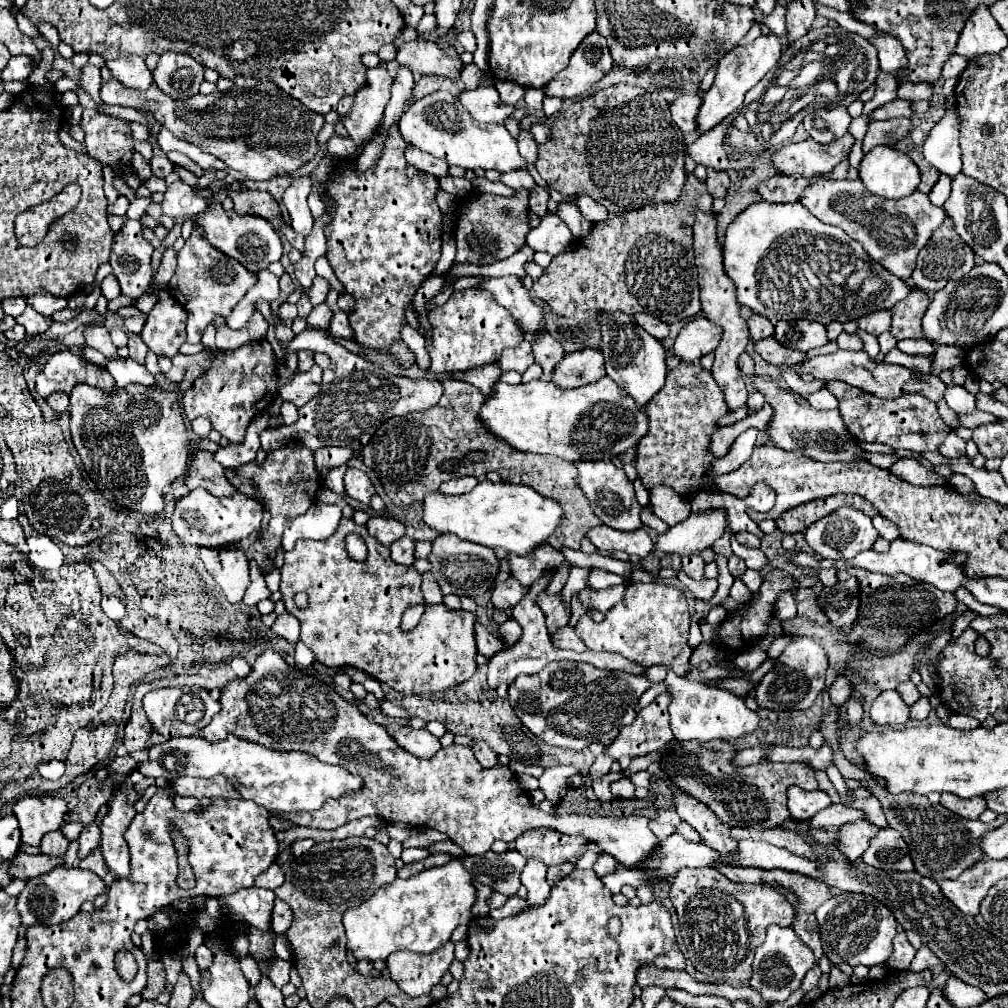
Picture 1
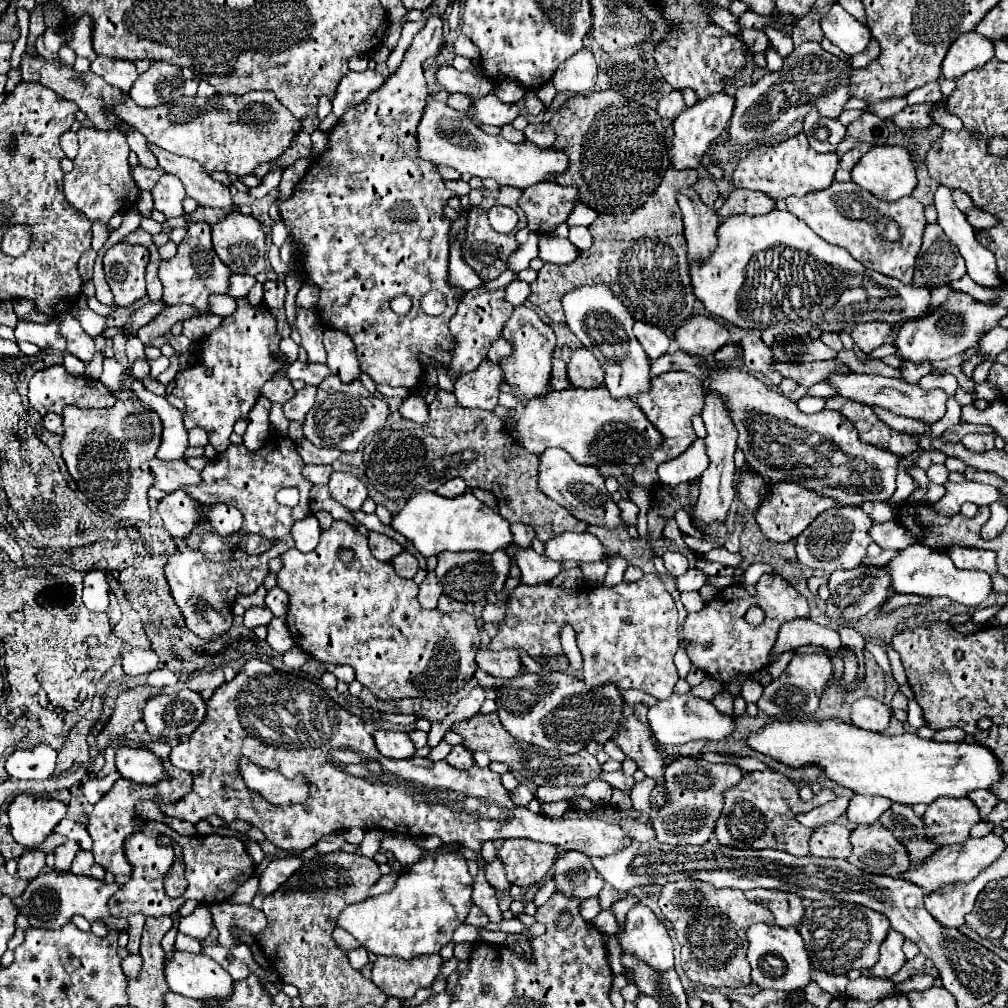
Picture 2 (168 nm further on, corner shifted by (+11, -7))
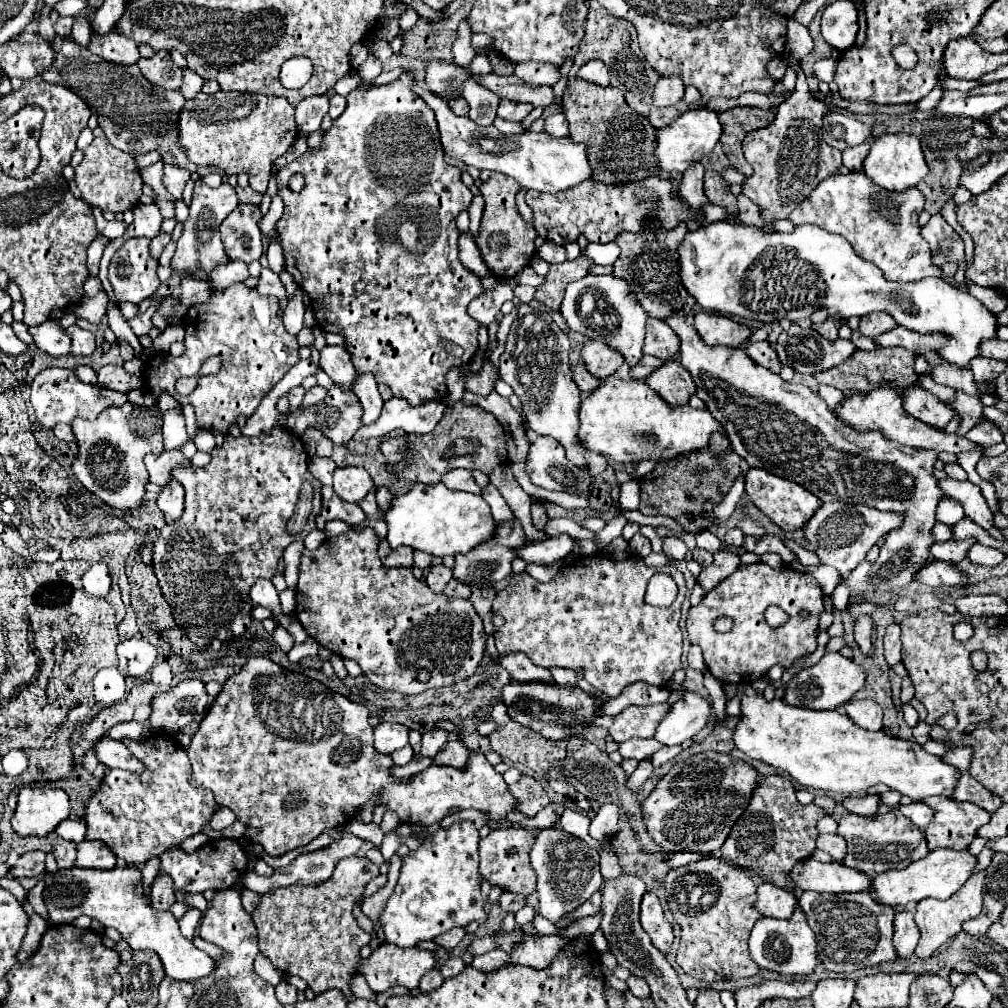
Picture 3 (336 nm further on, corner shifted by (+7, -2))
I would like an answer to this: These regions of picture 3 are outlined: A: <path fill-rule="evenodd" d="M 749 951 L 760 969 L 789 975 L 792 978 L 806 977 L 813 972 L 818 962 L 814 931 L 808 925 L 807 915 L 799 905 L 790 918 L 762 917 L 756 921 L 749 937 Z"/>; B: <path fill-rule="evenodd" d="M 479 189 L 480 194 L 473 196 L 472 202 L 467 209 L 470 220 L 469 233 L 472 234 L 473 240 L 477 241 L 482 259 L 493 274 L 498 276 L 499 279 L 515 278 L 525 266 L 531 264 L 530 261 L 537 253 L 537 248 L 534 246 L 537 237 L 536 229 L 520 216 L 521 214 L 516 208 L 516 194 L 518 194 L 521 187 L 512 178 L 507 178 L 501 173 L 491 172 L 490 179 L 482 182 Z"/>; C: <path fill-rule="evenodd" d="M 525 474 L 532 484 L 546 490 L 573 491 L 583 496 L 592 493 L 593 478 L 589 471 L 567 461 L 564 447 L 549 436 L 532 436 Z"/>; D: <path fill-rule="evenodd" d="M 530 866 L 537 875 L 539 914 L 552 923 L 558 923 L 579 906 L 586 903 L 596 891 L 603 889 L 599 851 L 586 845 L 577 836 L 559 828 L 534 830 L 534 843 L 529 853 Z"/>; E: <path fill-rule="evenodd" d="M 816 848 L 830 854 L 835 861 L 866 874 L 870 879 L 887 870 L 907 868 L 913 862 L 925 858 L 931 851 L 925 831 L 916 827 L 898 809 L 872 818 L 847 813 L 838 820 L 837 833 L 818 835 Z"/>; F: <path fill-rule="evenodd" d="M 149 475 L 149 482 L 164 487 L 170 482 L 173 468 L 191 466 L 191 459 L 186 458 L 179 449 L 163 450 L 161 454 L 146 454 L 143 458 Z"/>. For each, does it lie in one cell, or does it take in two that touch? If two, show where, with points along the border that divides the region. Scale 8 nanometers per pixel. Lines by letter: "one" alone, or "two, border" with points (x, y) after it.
A: one
B: two, border (481, 194), (484, 207), (480, 218), (477, 240)
C: one
D: one
E: two, border (837, 832), (846, 845), (845, 856), (841, 863)
F: one

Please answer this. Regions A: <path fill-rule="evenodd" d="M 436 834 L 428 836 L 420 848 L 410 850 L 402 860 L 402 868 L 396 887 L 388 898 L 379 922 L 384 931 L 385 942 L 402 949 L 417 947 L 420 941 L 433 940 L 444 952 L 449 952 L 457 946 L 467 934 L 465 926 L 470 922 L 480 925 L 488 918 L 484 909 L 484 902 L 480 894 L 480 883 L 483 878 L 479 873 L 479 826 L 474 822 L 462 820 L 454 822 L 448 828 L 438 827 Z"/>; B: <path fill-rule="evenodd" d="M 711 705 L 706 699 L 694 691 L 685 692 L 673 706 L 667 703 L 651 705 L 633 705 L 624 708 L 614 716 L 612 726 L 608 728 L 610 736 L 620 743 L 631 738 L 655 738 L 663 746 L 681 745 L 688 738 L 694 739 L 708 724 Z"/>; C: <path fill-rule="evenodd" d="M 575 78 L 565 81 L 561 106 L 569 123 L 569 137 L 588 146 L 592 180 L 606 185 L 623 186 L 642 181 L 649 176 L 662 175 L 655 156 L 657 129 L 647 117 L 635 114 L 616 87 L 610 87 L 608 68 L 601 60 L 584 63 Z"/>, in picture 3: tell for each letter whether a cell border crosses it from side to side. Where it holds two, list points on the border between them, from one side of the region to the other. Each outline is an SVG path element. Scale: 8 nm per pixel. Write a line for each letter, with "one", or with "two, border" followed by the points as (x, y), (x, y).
A: two, border (464, 926), (456, 925), (432, 939)
B: two, border (671, 706), (658, 723), (653, 736)
C: two, border (577, 76), (593, 82), (609, 87)

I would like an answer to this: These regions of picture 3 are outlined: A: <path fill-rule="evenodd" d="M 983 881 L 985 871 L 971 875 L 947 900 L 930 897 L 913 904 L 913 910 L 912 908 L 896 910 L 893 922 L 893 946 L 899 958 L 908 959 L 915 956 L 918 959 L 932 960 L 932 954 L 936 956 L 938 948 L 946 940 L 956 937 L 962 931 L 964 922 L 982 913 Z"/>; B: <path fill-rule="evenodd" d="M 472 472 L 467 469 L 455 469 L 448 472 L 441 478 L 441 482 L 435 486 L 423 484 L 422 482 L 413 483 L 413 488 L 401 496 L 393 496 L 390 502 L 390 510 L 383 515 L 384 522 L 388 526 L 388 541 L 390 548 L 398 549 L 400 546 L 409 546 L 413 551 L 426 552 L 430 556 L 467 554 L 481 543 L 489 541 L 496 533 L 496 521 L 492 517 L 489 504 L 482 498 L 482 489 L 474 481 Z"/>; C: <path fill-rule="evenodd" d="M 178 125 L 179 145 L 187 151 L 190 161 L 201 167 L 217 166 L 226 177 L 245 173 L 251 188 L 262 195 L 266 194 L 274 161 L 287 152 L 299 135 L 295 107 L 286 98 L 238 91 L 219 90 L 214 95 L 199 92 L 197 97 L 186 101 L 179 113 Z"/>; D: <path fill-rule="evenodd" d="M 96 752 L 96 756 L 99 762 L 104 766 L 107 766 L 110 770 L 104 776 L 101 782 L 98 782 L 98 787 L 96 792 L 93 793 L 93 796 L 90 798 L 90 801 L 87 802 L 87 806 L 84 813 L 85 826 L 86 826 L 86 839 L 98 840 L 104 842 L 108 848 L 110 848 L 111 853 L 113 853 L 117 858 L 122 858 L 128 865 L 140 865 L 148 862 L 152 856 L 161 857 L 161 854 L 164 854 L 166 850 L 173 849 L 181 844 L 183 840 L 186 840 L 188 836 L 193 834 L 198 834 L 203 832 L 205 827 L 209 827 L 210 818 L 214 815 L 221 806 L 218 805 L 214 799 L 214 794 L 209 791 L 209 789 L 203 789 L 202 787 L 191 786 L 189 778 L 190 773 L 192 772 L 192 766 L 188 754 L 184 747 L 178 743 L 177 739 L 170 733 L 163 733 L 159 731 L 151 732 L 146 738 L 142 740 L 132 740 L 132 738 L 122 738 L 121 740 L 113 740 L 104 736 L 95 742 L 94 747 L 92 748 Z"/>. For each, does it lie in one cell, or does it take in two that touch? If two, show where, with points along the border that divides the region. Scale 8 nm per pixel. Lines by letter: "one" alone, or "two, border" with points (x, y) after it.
A: two, border (913, 909), (915, 924), (920, 934), (913, 949), (914, 955)
B: two, border (441, 483), (450, 489), (470, 491), (480, 495)
C: one
D: two, border (121, 740), (121, 743), (141, 763), (142, 769), (138, 772), (120, 768), (110, 769)

